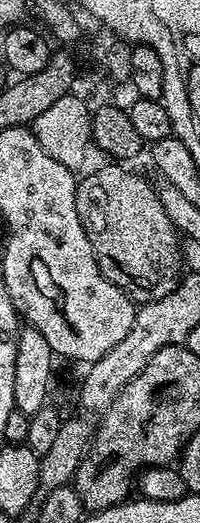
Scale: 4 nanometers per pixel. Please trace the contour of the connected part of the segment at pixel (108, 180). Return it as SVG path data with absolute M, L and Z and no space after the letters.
M107 162L104 168L99 168L96 172L91 172L87 177L78 181L75 189L75 202L77 204L77 214L81 218L81 226L85 230L85 234L89 238L89 242L93 246L93 254L97 258L97 266L99 273L109 282L113 282L124 292L128 294L136 294L135 292L147 292L145 294L147 300L160 300L169 294L179 285L181 279L181 236L176 231L174 225L171 224L169 216L165 212L165 207L161 204L161 198L158 197L156 189L147 182L143 176L138 176L135 172L130 172L127 166L119 162Z

